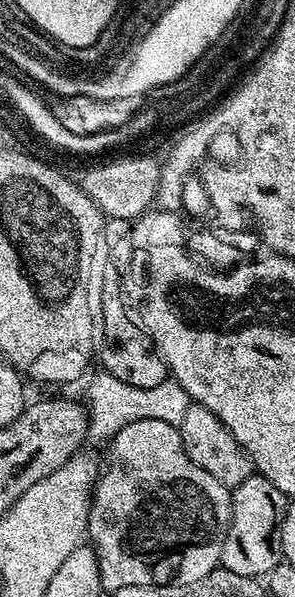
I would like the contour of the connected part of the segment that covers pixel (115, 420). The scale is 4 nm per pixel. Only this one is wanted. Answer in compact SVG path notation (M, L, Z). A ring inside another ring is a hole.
M101 370L87 386L85 405L89 409L89 434L92 437L112 439L113 435L129 425L131 421L155 418L159 422L180 425L187 407L187 397L183 386L172 378L159 382L154 388L130 387L108 372Z

